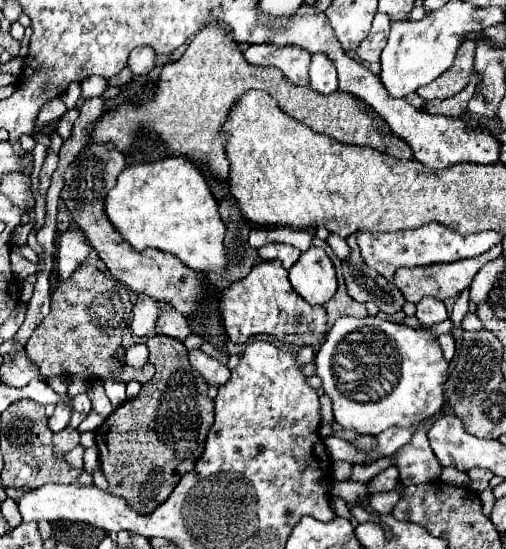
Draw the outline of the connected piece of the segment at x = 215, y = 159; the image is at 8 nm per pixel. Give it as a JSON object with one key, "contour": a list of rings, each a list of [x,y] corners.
{"contour":[[[220,26],[202,28],[176,62],[168,62],[162,66],[160,82],[152,100],[144,104],[128,102],[104,112],[94,122],[90,140],[96,144],[112,142],[122,154],[126,154],[134,146],[136,138],[142,132],[148,132],[166,146],[170,156],[186,156],[192,162],[200,164],[204,174],[226,180],[228,158],[224,154],[226,138],[222,134],[222,124],[226,122],[232,104],[250,88],[266,90],[278,100],[278,106],[286,114],[290,114],[298,122],[304,122],[318,134],[326,134],[342,144],[368,146],[398,160],[414,158],[410,146],[404,140],[400,140],[398,136],[382,138],[382,134],[374,130],[374,122],[366,118],[366,112],[362,110],[362,106],[358,106],[358,100],[352,94],[338,90],[334,94],[322,96],[310,88],[294,86],[284,78],[282,72],[274,68],[260,68],[248,64],[242,58],[242,52],[238,50],[232,36]]]}

